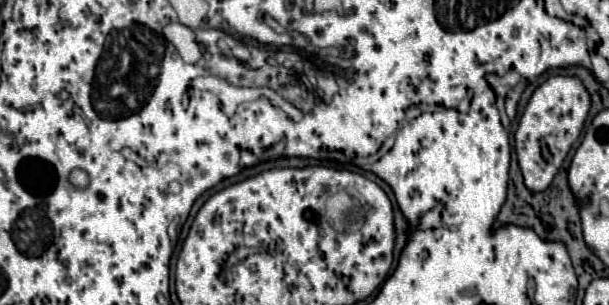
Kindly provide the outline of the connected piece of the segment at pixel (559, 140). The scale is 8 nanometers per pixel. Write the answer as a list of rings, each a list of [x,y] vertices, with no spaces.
[[[554,75],[534,91],[516,129],[516,155],[524,185],[532,193],[540,193],[552,183],[564,157],[570,151],[570,145],[582,133],[588,109],[590,95],[576,77]]]

